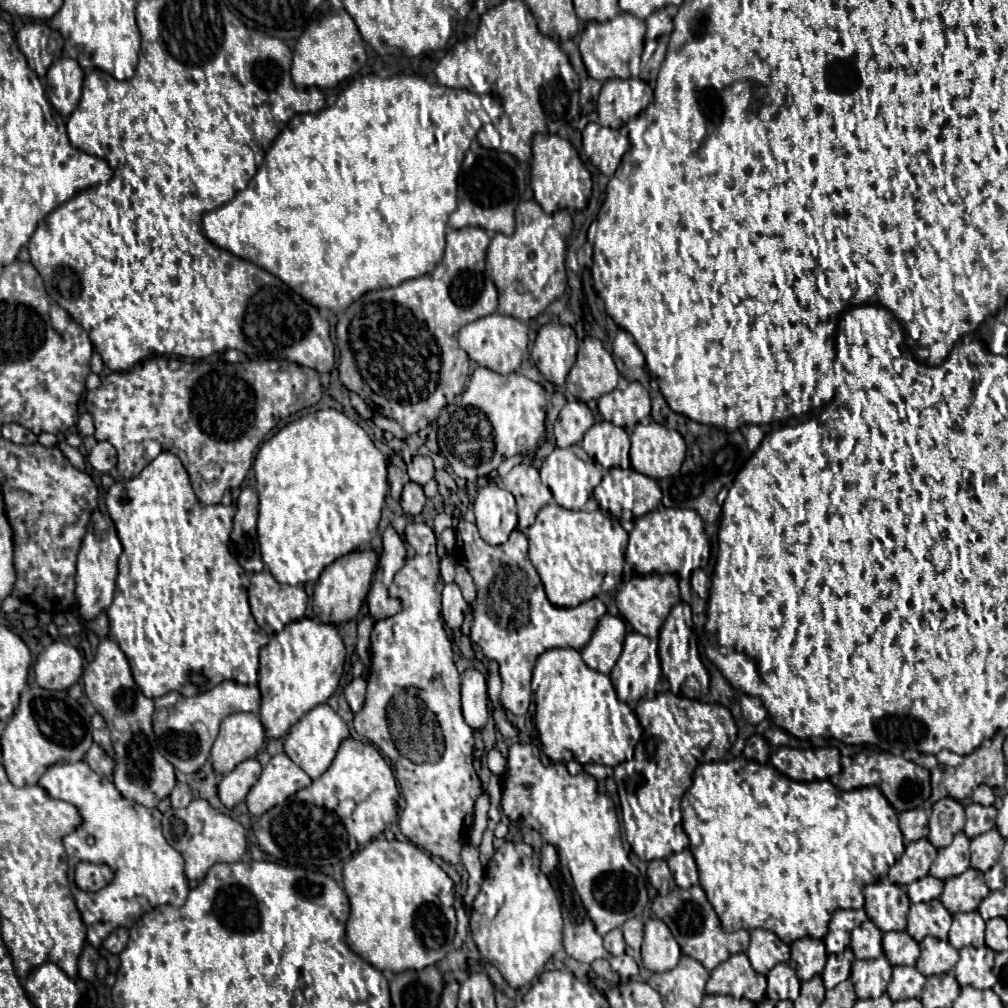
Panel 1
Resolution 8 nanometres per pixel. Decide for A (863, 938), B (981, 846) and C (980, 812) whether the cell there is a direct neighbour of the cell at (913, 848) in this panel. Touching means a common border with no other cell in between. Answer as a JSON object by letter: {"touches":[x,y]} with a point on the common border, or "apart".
{"A":"apart","B":"apart","C":"apart"}

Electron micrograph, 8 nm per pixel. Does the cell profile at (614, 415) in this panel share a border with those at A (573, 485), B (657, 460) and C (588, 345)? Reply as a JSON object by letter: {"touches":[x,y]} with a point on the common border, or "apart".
{"A":"apart","B":{"touches":[635,425]},"C":{"touches":[605,394]}}

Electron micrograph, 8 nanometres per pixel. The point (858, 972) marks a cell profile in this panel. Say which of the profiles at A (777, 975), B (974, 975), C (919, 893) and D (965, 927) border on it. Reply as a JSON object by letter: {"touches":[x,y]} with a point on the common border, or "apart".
{"A":"apart","B":"apart","C":"apart","D":"apart"}

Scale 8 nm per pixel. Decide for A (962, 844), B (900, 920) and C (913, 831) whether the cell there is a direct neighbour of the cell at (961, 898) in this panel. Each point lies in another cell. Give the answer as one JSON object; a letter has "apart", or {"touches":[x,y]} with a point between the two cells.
{"A":{"touches":[956,874]},"B":"apart","C":"apart"}

